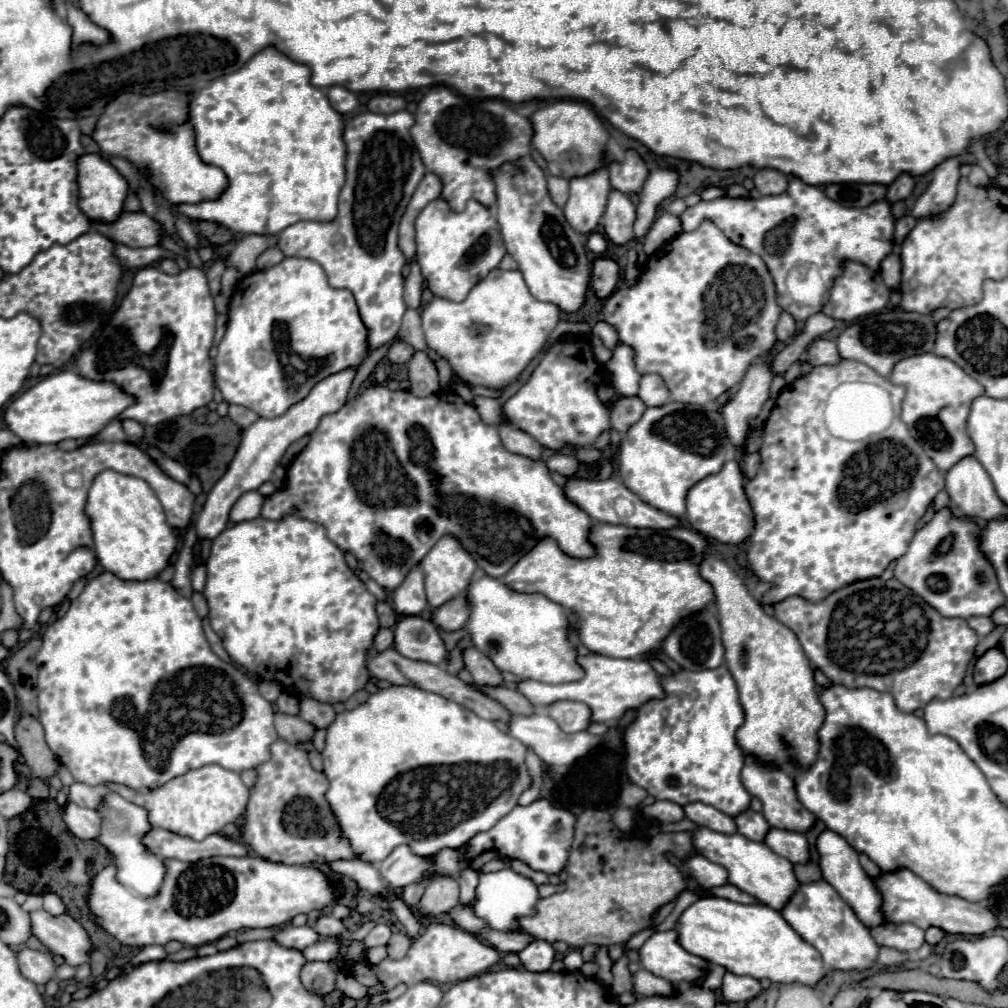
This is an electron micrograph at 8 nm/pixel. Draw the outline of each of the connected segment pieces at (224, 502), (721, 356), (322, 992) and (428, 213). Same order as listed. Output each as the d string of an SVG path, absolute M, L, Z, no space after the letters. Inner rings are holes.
M345 368L341 372L335 372L335 374L319 380L311 388L307 398L293 404L283 416L279 416L279 418L259 418L255 424L251 424L247 430L243 430L243 440L239 444L239 450L237 450L233 462L229 464L225 476L207 494L207 502L205 502L201 514L195 520L195 528L197 528L199 538L213 540L215 536L219 536L219 532L223 532L227 528L229 512L231 512L233 504L239 500L239 496L249 492L249 490L257 490L263 482L267 482L271 478L275 466L281 462L283 454L287 452L287 448L295 440L311 434L317 428L321 416L337 412L345 404L355 374L357 374L357 368Z
M703 220L697 230L679 234L677 238L673 238L671 242L661 246L653 256L649 256L649 260L645 262L645 270L639 274L639 278L633 286L621 286L607 298L607 302L603 306L603 320L617 330L621 344L633 348L633 362L635 362L639 374L659 374L665 380L665 384L671 392L671 400L679 400L683 404L707 404L707 402L719 398L721 394L725 394L735 384L739 384L743 380L747 368L759 356L763 356L767 350L771 350L771 346L777 340L775 324L779 320L779 312L781 312L781 306L775 300L775 284L773 284L771 274L767 272L763 258L753 252L747 252L743 246L731 244L731 240L727 240L727 236L723 236L723 232L711 220Z
M307 962L301 970L303 986L317 996L327 996L337 988L337 972L327 962Z
M437 198L417 216L415 230L417 260L429 290L453 302L465 300L469 290L497 268L507 252L493 210L477 200L469 200L463 212L453 212L443 198Z

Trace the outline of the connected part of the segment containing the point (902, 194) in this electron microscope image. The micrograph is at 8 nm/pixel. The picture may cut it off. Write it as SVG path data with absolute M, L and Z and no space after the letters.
M901 174L891 186L889 186L889 196L887 200L891 204L905 200L910 196L915 186L915 178L911 174Z

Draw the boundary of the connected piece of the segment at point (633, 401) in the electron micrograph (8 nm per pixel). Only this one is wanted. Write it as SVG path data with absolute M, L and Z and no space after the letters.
M637 396L619 398L611 408L611 428L615 428L617 432L625 432L631 424L639 420L639 416L643 416L645 408L645 402Z

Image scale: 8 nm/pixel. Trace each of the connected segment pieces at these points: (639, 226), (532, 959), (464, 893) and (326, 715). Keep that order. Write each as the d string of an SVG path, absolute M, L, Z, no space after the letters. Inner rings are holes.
M655 168L649 172L637 204L637 220L635 220L635 236L641 240L651 224L655 222L655 216L659 212L659 206L663 200L671 198L677 192L679 186L679 172L673 168Z
M533 940L527 948L523 948L519 952L519 958L523 962L523 966L529 972L545 972L551 968L553 960L555 960L555 948L545 942L545 940Z
M465 868L459 874L459 886L461 886L461 902L467 904L475 898L475 890L477 890L477 882L479 882L479 874L473 868Z
M299 696L299 716L317 728L327 728L335 720L335 710L331 704L317 702L309 696Z

